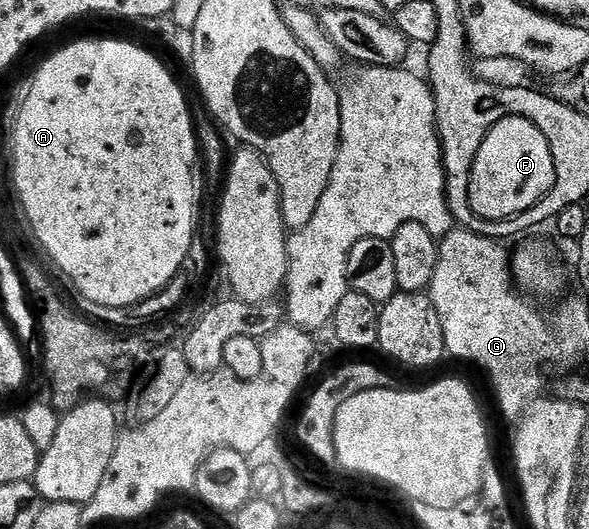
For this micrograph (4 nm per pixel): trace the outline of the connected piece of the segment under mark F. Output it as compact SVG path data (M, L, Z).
M520 115L509 116L489 130L475 154L470 171L470 208L483 220L507 220L532 208L553 187L555 177L555 158L541 129Z

